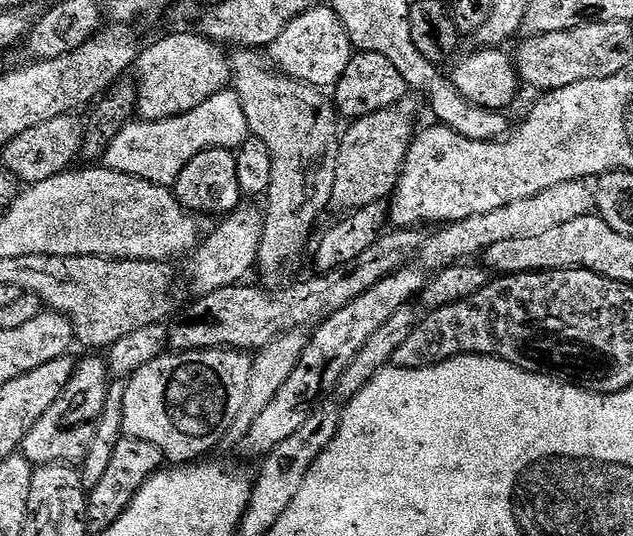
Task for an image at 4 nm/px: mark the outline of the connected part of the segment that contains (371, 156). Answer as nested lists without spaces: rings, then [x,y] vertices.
[[[407,95],[397,105],[389,109],[375,111],[375,115],[358,117],[349,130],[344,130],[340,138],[338,167],[335,172],[335,185],[332,204],[354,211],[367,207],[376,201],[392,198],[393,190],[401,177],[401,168],[405,166],[405,156],[413,142],[415,128],[413,120],[417,117],[418,98]]]

